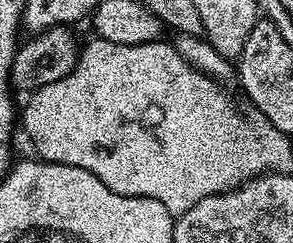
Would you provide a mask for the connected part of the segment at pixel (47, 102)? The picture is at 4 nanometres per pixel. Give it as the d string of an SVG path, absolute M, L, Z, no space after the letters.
M99 36L93 39L83 43L75 68L62 80L27 95L24 110L22 106L22 126L24 122L37 159L82 168L122 196L158 200L174 216L194 208L206 196L234 190L249 178L273 169L272 142L265 123L243 118L220 91L223 89L208 75L189 66L173 45L167 46L167 41L161 40L123 46Z

